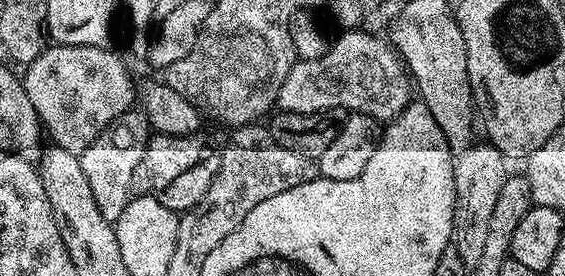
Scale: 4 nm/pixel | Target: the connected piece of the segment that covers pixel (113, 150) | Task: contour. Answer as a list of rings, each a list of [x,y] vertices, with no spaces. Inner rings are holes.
[[[132,109],[125,112],[120,119],[116,119],[110,127],[106,127],[106,129],[88,145],[85,152],[85,166],[87,168],[87,176],[89,177],[89,185],[93,189],[97,205],[104,213],[110,212],[110,207],[115,207],[114,209],[122,208],[124,202],[132,198],[131,182],[133,181],[133,169],[137,169],[137,165],[144,162],[147,154],[147,145],[152,135],[153,132],[150,123],[147,121],[147,116],[143,114],[142,110]]]

